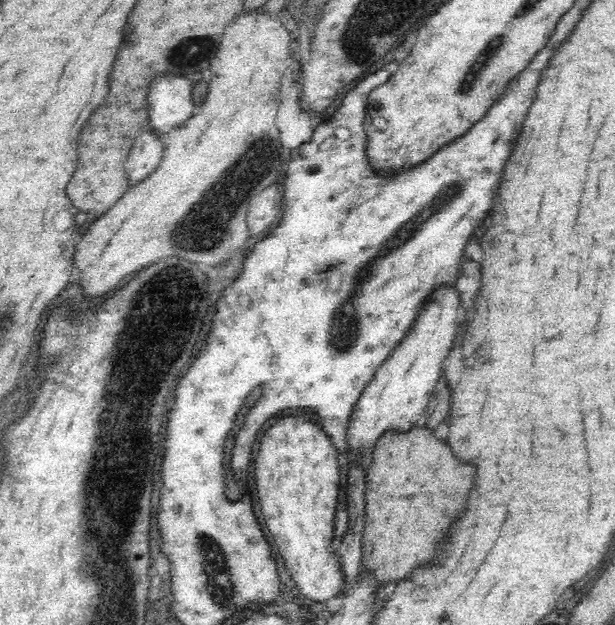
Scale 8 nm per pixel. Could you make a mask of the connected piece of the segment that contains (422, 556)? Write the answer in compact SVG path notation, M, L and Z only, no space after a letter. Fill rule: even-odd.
M443 375L428 403L426 424L416 424L410 429L392 427L378 436L371 449L366 468L366 526L361 564L375 570L379 585L396 582L416 564L434 558L436 540L444 536L446 522L462 510L464 498L470 492L474 464L458 460L450 443L434 433L434 428L448 417L452 393Z

